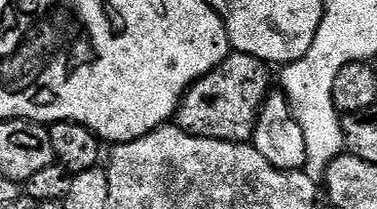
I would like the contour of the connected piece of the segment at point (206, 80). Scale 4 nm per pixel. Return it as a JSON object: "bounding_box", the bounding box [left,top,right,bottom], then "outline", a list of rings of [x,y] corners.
{"bounding_box":[174,53,274,143],"outline":[[[229,53],[208,75],[188,88],[174,116],[175,126],[198,137],[210,137],[218,141],[246,143],[256,132],[256,122],[264,100],[270,94],[268,86],[274,83],[269,64],[258,57]]]}

